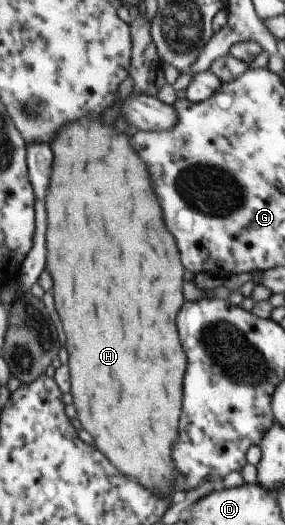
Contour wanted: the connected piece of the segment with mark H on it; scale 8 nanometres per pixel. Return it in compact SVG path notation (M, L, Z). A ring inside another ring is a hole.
M83 118L81 122L71 122L59 130L59 134L51 140L51 150L55 152L55 168L51 166L49 186L43 200L47 212L47 272L53 278L53 300L59 320L65 330L67 338L67 354L69 354L69 368L71 368L71 396L73 396L76 417L84 430L93 436L95 446L123 470L123 474L131 474L131 478L139 478L146 489L160 493L172 493L175 490L177 471L171 466L171 442L177 438L177 420L181 412L181 382L185 374L185 354L177 342L175 330L175 314L183 304L181 296L181 282L183 282L183 266L179 262L179 254L175 248L173 236L165 230L161 222L161 210L157 198L151 190L151 182L141 158L129 144L129 136L125 132L117 132L113 126L105 126L99 118Z

